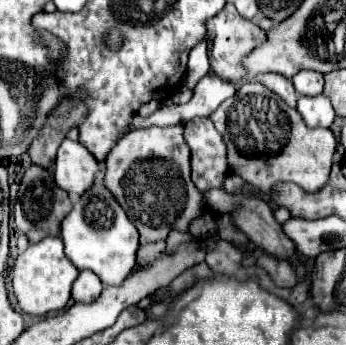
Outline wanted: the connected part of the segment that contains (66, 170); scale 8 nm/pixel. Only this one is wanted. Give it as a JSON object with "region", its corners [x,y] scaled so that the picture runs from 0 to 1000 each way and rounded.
{"region":[[[194,400],[176,412],[159,458],[159,528],[171,545],[223,568],[263,545],[280,493],[275,452],[263,452],[240,417]]]}

